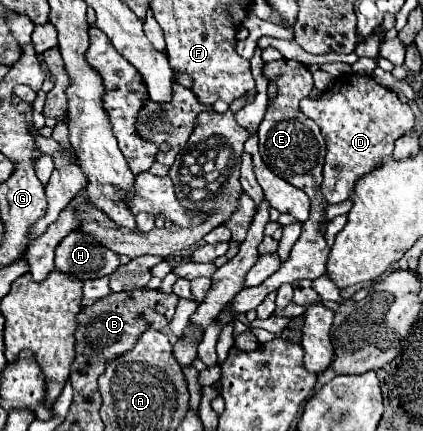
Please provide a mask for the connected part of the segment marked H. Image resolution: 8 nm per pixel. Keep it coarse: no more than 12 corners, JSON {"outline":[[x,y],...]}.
{"outline":[[92,235],[58,243],[56,271],[80,281],[118,269],[118,255]]}

